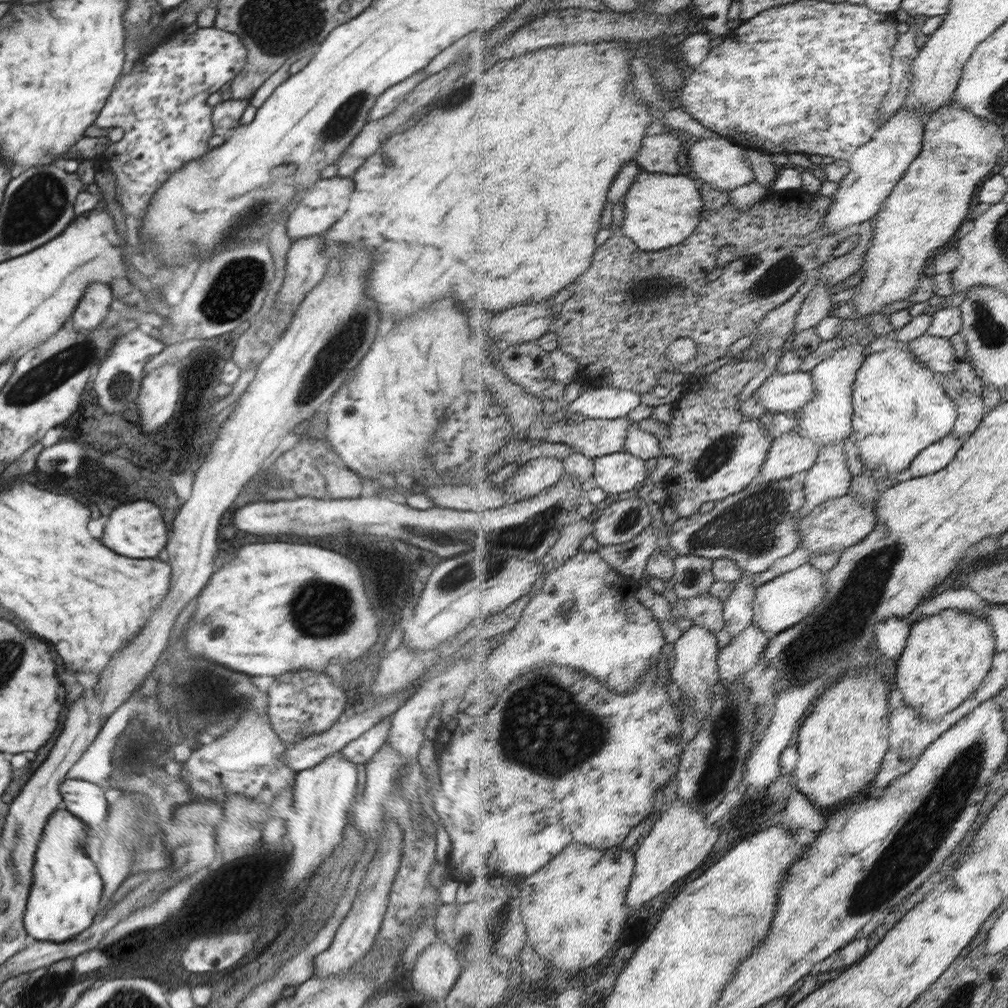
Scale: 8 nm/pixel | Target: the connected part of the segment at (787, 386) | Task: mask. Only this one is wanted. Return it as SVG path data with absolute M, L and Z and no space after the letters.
M802 370L792 374L774 372L757 390L758 403L775 413L802 411L817 398L818 385L812 371Z

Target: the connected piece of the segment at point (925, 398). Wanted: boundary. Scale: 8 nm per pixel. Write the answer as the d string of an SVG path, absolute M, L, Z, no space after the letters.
M897 341L892 347L872 354L864 361L855 390L854 432L858 435L866 470L877 482L889 478L889 474L911 470L918 453L948 435L953 430L955 420L956 403L942 387L941 379L933 370L922 365L908 343Z

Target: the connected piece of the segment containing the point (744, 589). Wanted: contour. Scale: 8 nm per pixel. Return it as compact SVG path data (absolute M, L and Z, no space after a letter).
M748 573L732 586L731 596L725 603L727 628L732 638L740 637L753 624L758 590L756 578Z

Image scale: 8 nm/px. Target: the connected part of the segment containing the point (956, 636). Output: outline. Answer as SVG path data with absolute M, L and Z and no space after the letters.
M956 608L944 609L930 616L926 615L913 625L908 646L898 664L897 688L904 691L908 704L916 707L920 719L940 721L944 715L962 704L962 701L970 697L974 689L978 688L990 670L995 652L994 627L989 619L972 615L968 610L961 611Z

